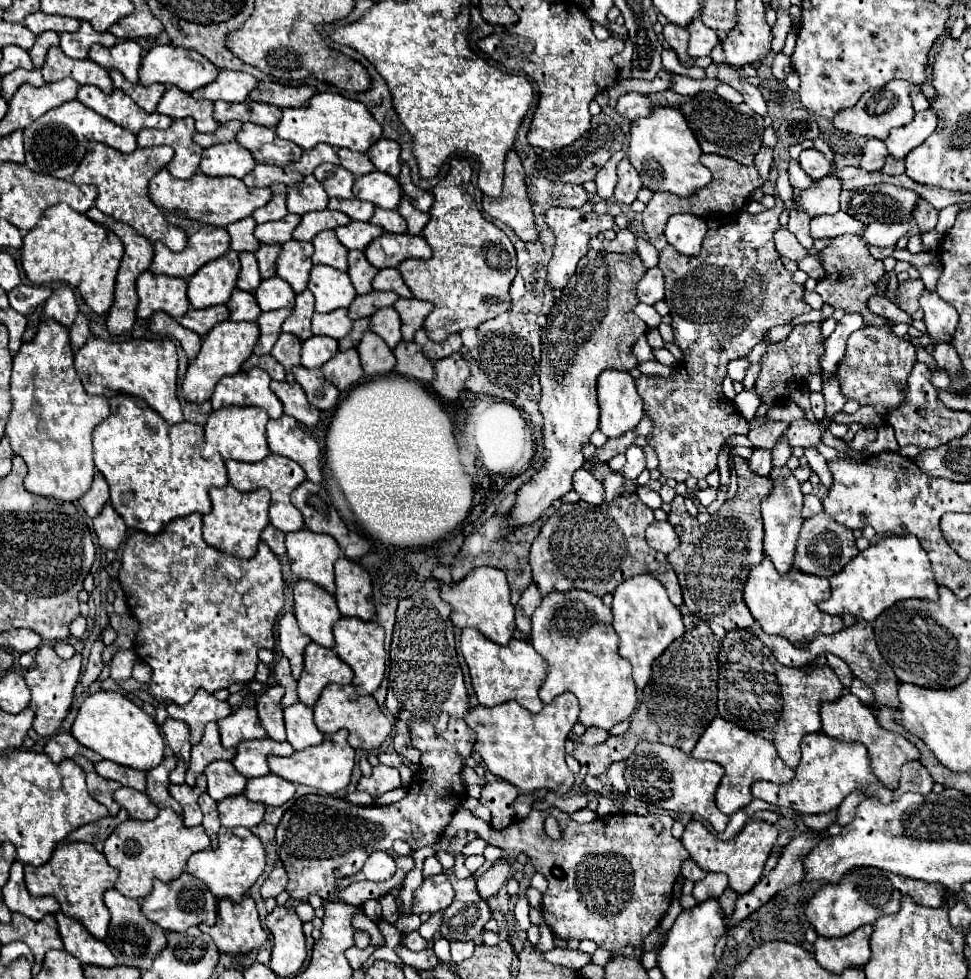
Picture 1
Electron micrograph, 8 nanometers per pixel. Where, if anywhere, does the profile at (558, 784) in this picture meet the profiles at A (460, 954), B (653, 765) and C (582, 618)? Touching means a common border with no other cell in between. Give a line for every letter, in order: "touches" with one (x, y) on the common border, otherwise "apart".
A: apart
B: apart
C: touches (573, 694)

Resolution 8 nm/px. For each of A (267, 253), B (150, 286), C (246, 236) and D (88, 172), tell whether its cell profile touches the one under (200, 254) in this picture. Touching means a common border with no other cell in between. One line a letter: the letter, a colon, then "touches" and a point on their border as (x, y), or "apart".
A: apart
B: touches (167, 274)
C: touches (228, 237)
D: touches (175, 226)

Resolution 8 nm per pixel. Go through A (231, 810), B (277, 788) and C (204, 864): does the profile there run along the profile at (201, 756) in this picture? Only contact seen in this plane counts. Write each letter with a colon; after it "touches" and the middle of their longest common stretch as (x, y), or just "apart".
A: apart
B: apart
C: apart

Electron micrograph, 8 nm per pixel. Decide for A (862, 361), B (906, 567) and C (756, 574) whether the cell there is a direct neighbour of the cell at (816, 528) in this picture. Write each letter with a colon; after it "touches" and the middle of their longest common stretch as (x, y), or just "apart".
A: apart
B: touches (845, 565)
C: touches (810, 574)

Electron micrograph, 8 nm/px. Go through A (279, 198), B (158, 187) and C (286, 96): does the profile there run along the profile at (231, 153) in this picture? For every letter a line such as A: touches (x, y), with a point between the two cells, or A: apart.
A: apart
B: touches (219, 176)
C: apart

